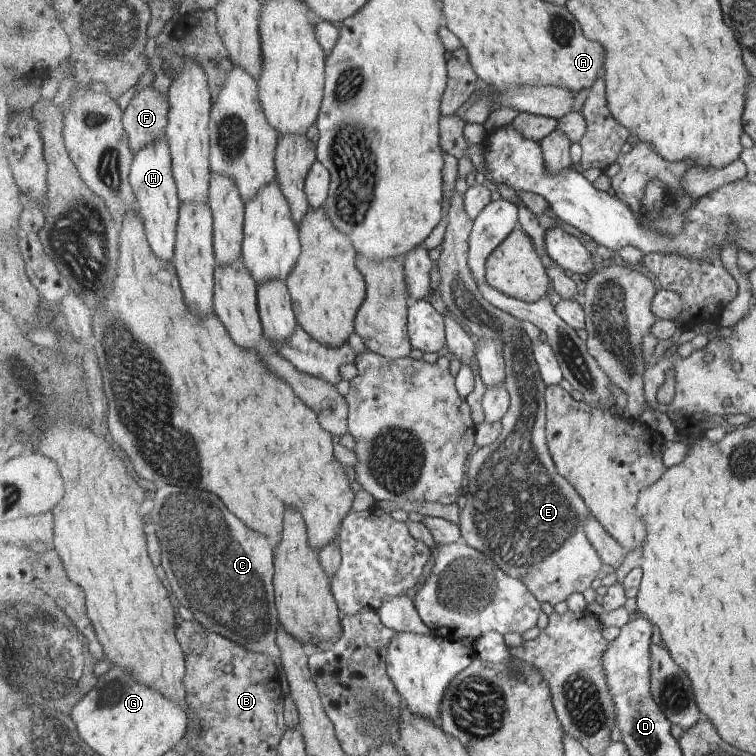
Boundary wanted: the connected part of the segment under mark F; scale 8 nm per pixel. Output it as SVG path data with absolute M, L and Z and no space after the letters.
M151 85L134 94L124 111L124 125L132 153L153 144L165 134L169 124L170 102Z

